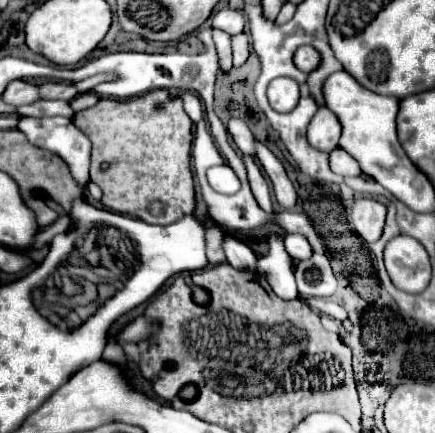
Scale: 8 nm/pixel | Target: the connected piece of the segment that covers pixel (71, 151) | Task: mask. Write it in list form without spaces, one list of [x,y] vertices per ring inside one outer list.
[[[22,117],[18,123],[18,129],[28,137],[28,141],[40,149],[46,149],[50,153],[60,155],[60,159],[64,159],[72,171],[72,177],[76,179],[76,183],[84,189],[90,183],[90,151],[92,151],[92,143],[90,139],[72,125],[70,119],[66,117]]]

